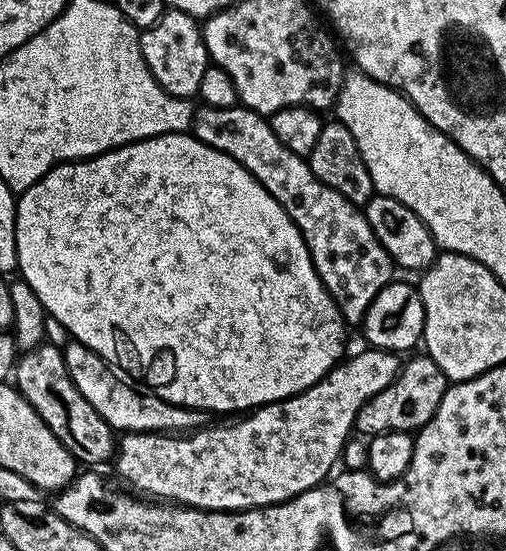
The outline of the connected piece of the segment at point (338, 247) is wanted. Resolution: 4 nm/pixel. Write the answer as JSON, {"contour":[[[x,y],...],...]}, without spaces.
{"contour":[[[211,105],[194,110],[194,136],[205,145],[224,151],[240,163],[284,207],[284,211],[302,232],[312,263],[342,313],[343,321],[361,323],[372,299],[396,273],[388,251],[376,239],[365,212],[353,205],[340,191],[328,187],[310,170],[307,158],[296,155],[272,135],[269,120],[245,107],[217,109]]]}

